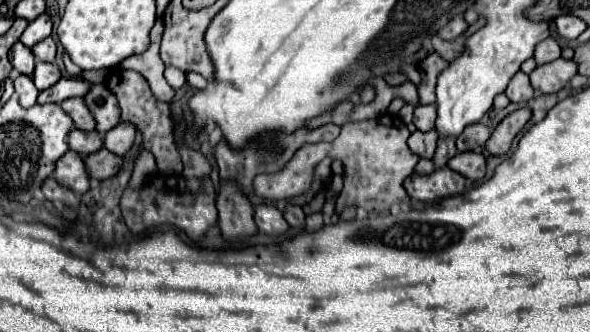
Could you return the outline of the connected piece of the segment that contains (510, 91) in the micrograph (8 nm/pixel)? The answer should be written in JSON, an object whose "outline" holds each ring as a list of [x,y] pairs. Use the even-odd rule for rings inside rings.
{"outline":[[[517,71],[517,73],[511,77],[511,83],[507,85],[505,95],[507,95],[511,101],[515,101],[515,103],[525,103],[525,101],[529,101],[529,99],[535,97],[535,89],[531,87],[529,77],[527,77],[523,71]]]}

